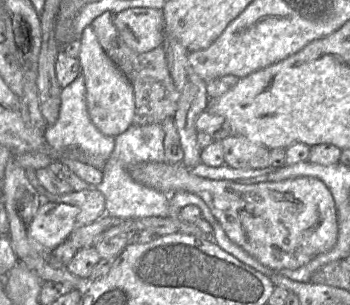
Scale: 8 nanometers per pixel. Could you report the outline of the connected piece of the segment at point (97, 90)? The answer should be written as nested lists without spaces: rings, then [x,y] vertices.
[[[91,25],[85,27],[79,41],[81,47],[78,60],[81,74],[85,79],[89,117],[101,133],[116,137],[133,124],[135,115],[133,86],[105,53]]]

